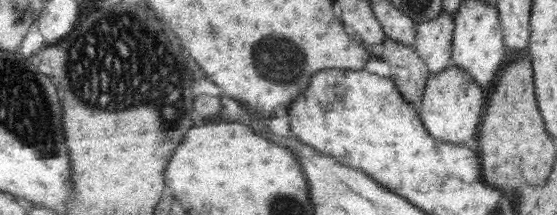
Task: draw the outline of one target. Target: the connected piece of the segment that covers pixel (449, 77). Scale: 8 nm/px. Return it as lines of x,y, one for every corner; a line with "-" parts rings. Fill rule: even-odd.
452,64
440,74
429,74
429,81
425,89
425,96
421,110
419,111
422,122
426,123
428,130
438,141
450,141
450,143
466,143
479,131
478,125
482,121
484,103
488,103
488,97
484,97
482,87
478,86
476,79

